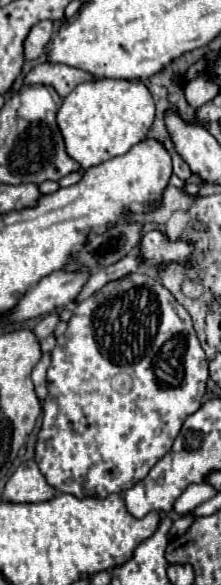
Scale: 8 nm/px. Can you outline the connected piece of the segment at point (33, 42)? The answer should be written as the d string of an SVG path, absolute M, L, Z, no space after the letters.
M42 20L38 22L28 38L26 38L26 60L36 60L38 56L42 56L48 48L48 44L52 42L52 34L54 34L54 24L50 20Z

